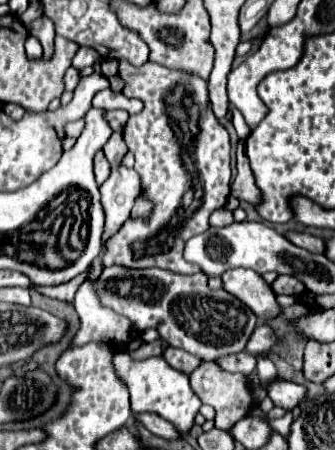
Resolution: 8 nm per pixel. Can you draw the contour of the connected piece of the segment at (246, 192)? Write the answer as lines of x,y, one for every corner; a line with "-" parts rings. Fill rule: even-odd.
243,145
237,147
237,177
231,185
231,195
243,201
249,201
251,205
259,205
263,201
261,189
255,183
255,177
249,167
249,159
243,151

